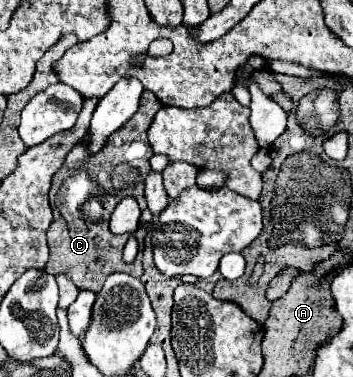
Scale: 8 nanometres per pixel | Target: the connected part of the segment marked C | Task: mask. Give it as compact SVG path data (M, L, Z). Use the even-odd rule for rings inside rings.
M144 90L138 112L108 138L106 146L94 154L86 154L86 144L78 144L66 156L66 162L52 178L50 188L50 204L54 212L54 222L50 224L46 238L50 248L50 258L46 264L48 274L66 274L78 286L78 290L100 292L106 276L114 272L126 272L130 276L142 276L142 258L136 258L132 264L122 262L122 250L130 238L130 234L114 236L108 230L110 214L116 204L128 196L136 198L142 210L140 222L150 224L152 212L144 200L144 178L150 172L152 146L148 142L148 128L154 120L154 114L162 108L158 98Z

